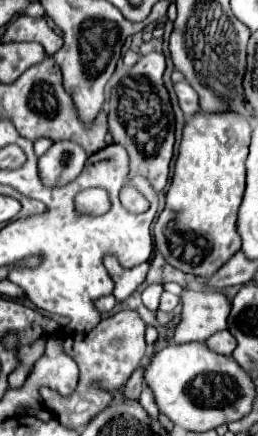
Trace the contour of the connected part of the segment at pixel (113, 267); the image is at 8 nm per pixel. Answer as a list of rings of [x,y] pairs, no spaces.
[[[107,254],[103,258],[103,264],[107,266],[111,278],[115,280],[113,296],[115,296],[117,302],[127,300],[145,282],[145,276],[147,276],[147,270],[149,270],[149,262],[145,262],[137,268],[133,268],[133,272],[125,272],[125,270],[121,270],[121,266],[117,262],[117,256],[113,256],[113,254]]]

